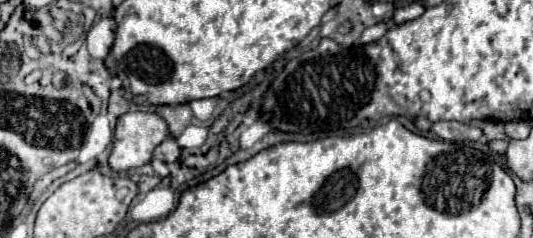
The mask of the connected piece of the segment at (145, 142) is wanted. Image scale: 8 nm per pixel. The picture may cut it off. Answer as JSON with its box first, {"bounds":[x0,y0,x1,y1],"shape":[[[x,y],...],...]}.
{"bounds":[108,113,168,171],"shape":[[[124,113],[118,117],[108,159],[112,171],[128,171],[150,163],[152,151],[168,137],[168,125],[156,113]]]}

